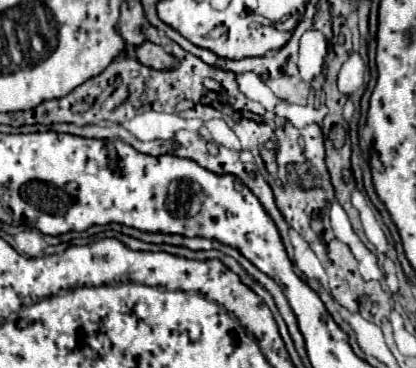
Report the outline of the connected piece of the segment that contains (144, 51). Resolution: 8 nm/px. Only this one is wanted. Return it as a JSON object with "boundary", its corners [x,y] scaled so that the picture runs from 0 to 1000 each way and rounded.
{"boundary":[[[341,117],[327,133],[327,155],[337,171],[365,188],[418,188],[423,182],[423,160],[409,144],[399,144],[385,122],[370,122],[370,117]]]}

